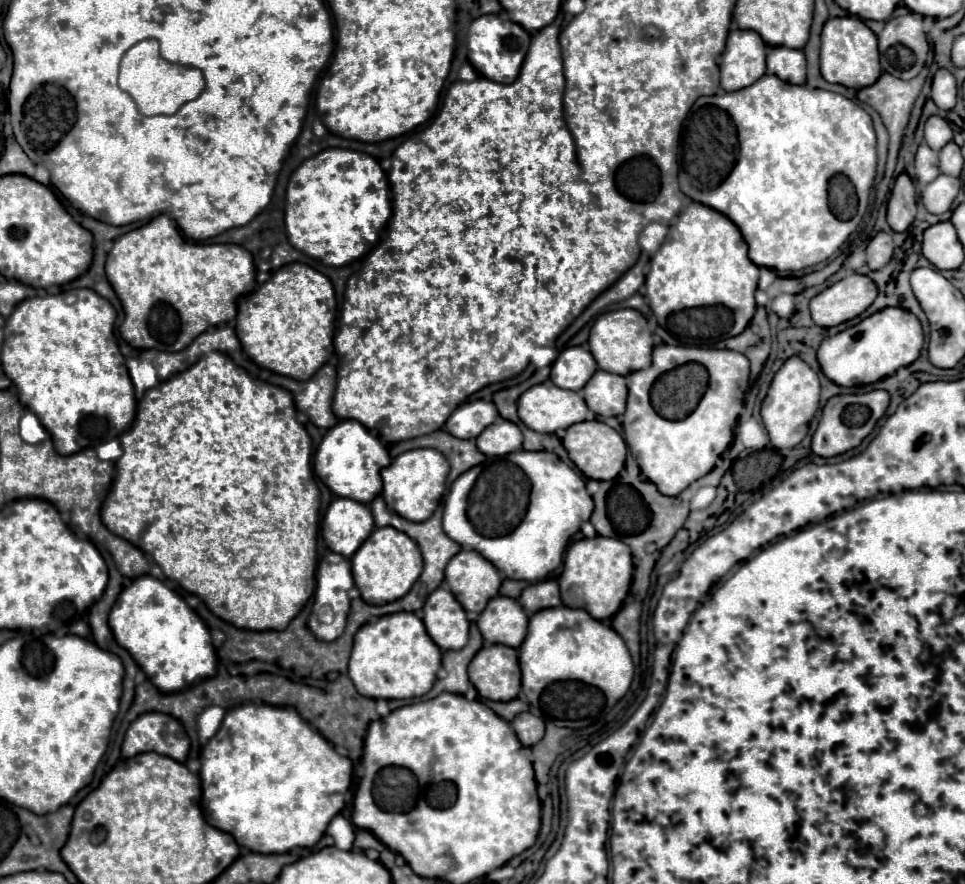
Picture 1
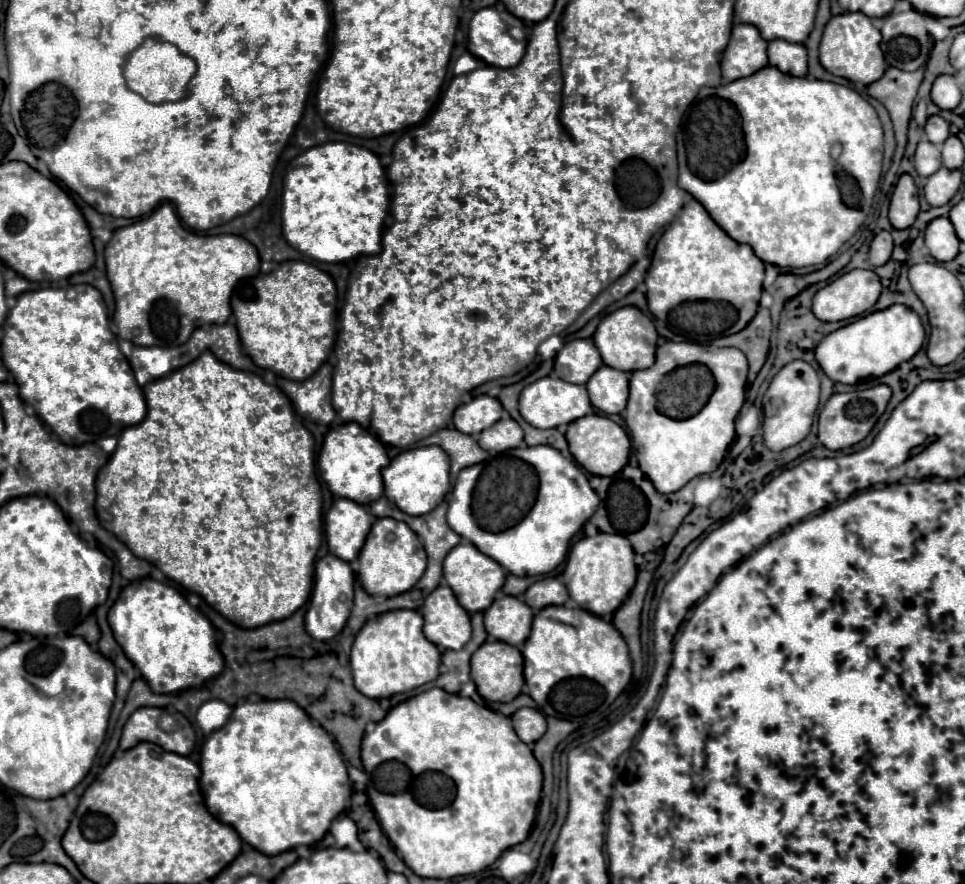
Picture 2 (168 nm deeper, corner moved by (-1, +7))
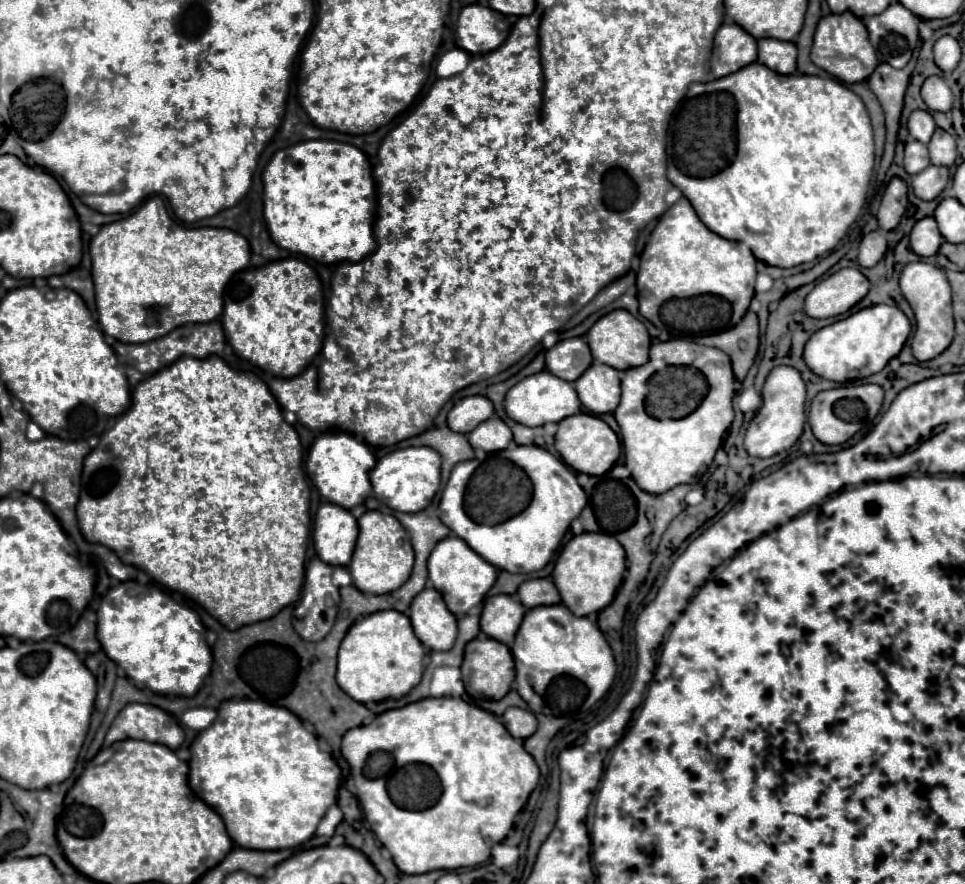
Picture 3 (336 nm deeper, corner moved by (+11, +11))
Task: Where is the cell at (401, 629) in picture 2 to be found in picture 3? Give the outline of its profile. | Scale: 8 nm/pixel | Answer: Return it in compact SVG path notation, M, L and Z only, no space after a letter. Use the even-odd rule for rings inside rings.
M377 611L377 613L361 617L347 631L347 635L339 647L336 681L349 697L353 697L359 703L381 701L381 699L389 699L389 697L397 699L397 697L403 697L405 693L409 693L421 681L423 657L425 657L425 649L419 643L419 639L415 639L415 633L411 631L411 621L407 619L407 615L403 615L399 611Z

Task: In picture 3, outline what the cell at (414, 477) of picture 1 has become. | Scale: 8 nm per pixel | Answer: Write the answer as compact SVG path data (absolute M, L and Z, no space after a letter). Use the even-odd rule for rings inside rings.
M431 447L395 449L377 461L371 471L371 485L375 497L387 507L403 513L423 511L441 485L441 457L437 451L431 451Z

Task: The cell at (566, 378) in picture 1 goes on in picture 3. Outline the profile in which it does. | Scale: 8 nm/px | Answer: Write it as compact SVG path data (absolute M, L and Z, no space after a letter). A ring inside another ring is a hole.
M583 336L563 339L545 353L547 369L565 381L575 381L591 361L591 351Z

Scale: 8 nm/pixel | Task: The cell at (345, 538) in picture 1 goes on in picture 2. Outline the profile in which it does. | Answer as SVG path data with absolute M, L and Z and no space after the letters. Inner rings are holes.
M337 499L325 515L325 537L329 551L347 563L355 561L371 523L373 517L363 505L351 503L351 499Z

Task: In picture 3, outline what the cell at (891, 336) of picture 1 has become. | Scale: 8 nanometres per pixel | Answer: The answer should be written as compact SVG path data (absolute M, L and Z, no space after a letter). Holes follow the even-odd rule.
M873 305L819 329L807 341L803 357L807 367L823 379L837 383L855 381L881 371L889 363L889 359L897 357L909 333L911 333L911 323L899 307Z

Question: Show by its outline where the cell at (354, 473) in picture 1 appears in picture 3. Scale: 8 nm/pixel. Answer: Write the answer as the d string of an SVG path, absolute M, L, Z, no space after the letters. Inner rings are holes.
M327 431L321 433L307 457L307 475L319 489L319 493L345 509L353 509L355 505L361 505L369 495L371 495L371 481L369 481L369 471L375 467L375 455L365 447L363 441L359 441L355 435L347 431Z

